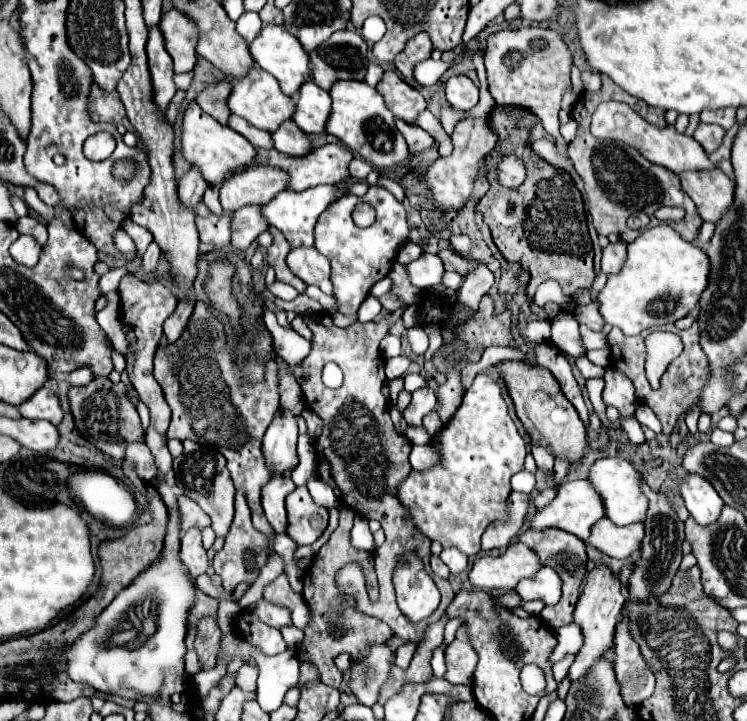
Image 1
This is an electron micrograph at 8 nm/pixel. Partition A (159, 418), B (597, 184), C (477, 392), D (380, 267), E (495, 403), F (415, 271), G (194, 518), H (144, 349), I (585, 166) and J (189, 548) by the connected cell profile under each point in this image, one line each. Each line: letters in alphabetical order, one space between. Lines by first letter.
A H
B I
C E
D
F
G
J

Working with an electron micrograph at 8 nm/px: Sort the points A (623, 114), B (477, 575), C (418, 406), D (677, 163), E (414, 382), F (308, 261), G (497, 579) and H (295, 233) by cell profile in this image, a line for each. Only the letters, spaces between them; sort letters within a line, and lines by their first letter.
A D
B G
C
E
F
H

